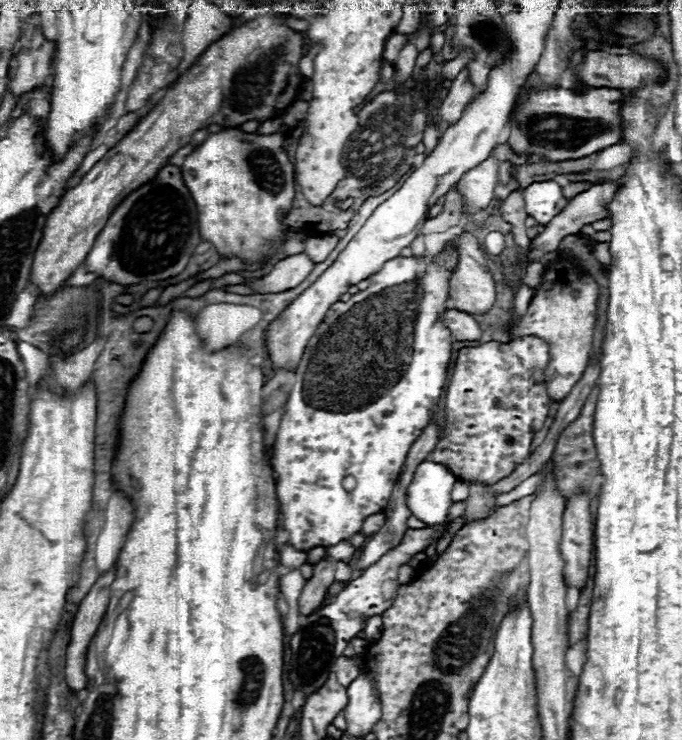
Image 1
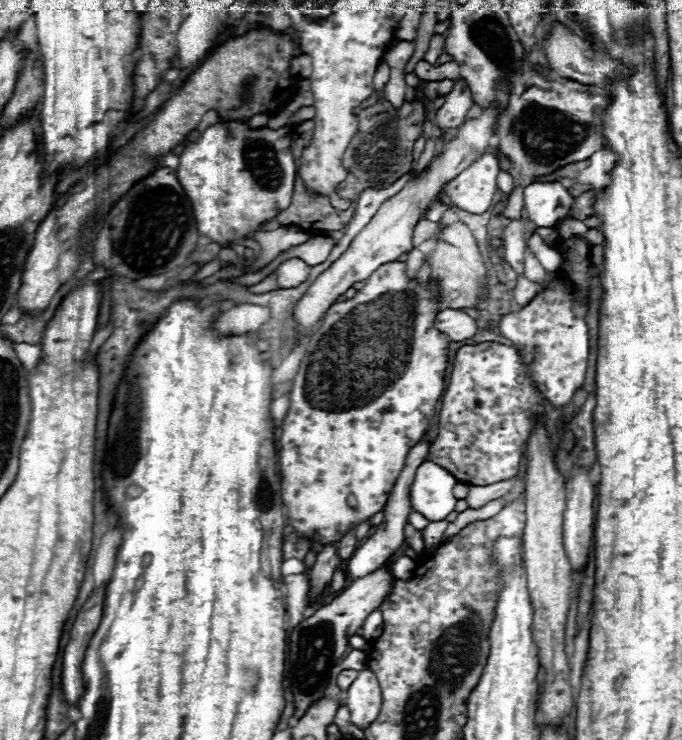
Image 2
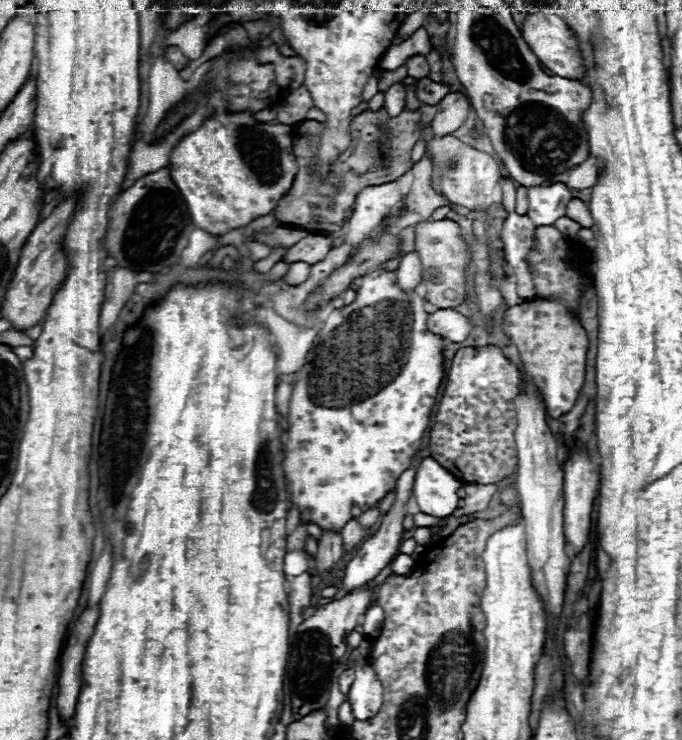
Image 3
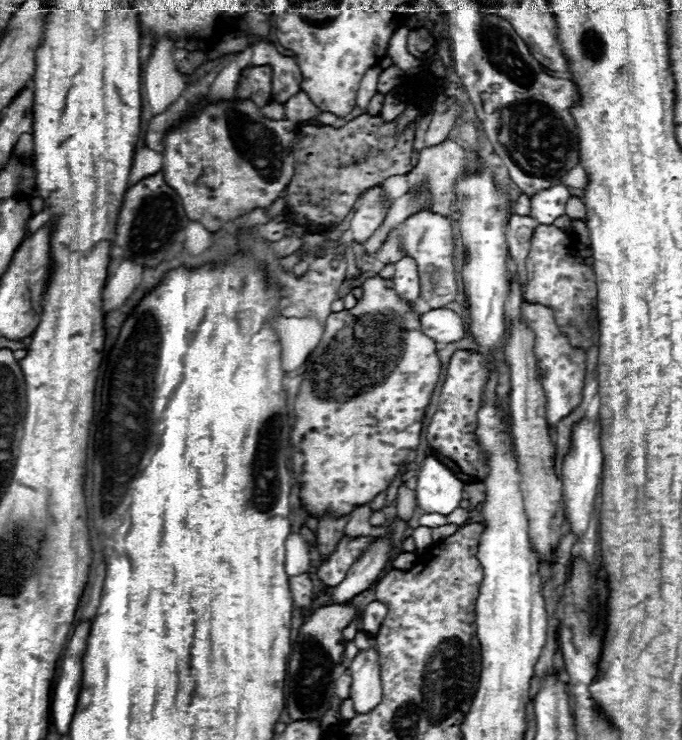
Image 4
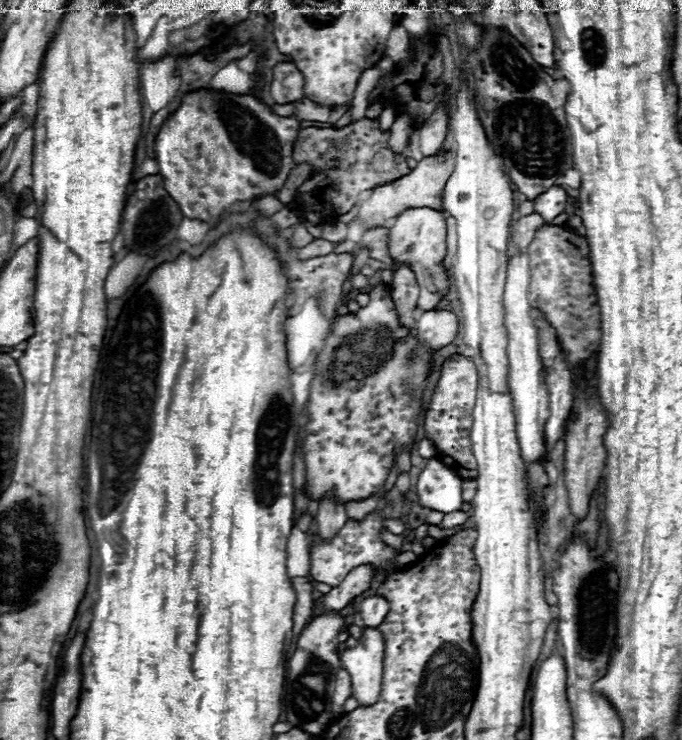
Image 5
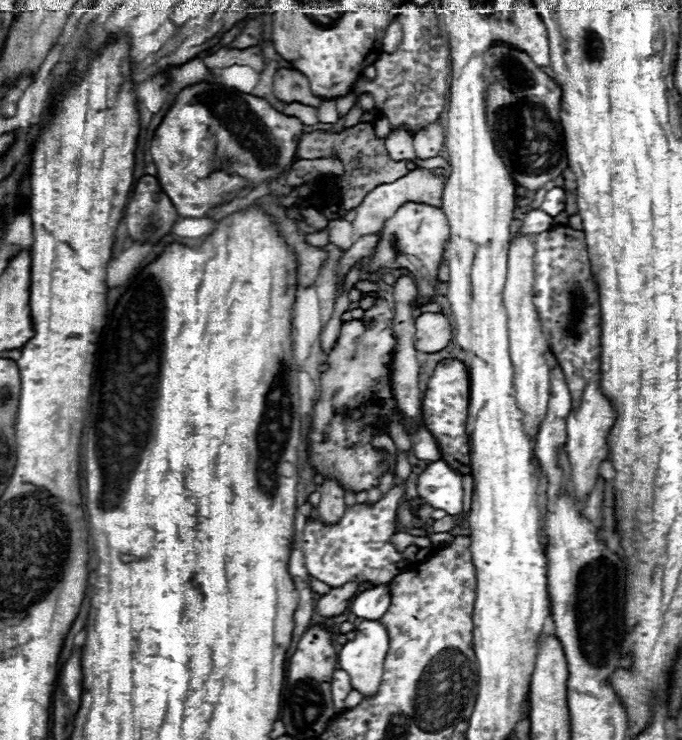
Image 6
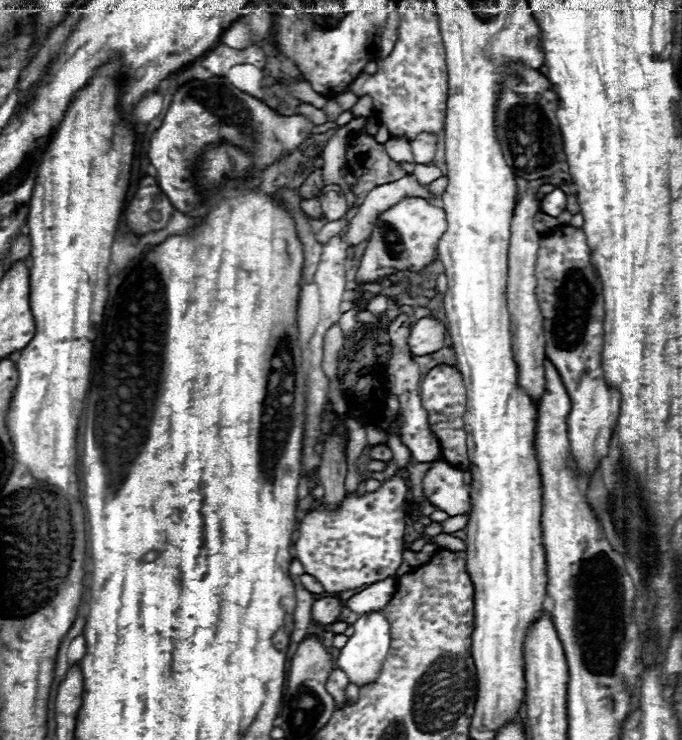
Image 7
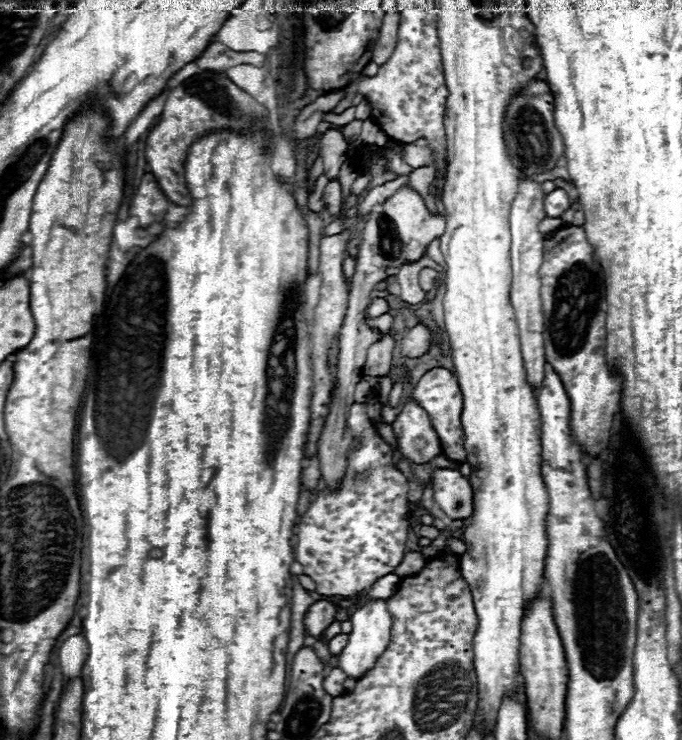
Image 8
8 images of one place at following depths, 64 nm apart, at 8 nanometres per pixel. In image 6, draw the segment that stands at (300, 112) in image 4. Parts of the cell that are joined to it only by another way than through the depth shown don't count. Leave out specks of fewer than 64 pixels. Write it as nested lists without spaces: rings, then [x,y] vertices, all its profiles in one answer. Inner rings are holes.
[[[322,102],[320,106],[316,106],[316,116],[320,122],[326,124],[334,124],[338,120],[338,112],[336,112],[336,102]]]

